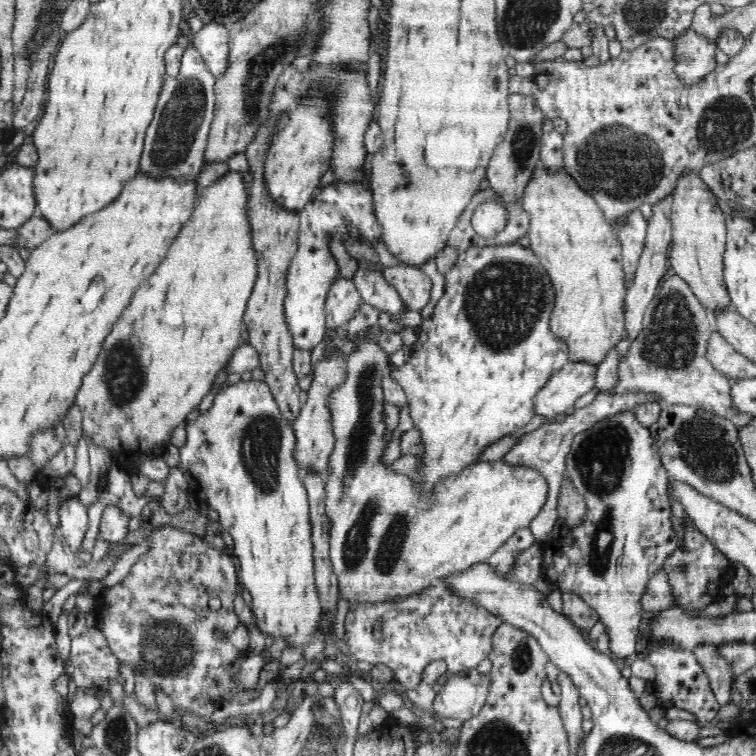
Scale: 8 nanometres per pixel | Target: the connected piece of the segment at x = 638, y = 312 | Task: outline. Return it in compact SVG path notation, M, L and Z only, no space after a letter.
M672 194L662 198L658 204L652 204L653 215L647 222L647 233L645 236L645 247L640 255L638 267L635 271L635 278L631 288L627 289L625 297L626 313L625 313L625 333L630 341L636 341L642 333L642 322L644 322L645 311L653 302L654 296L657 294L660 280L668 269L669 263L668 246L672 240L672 225L671 225L671 204Z

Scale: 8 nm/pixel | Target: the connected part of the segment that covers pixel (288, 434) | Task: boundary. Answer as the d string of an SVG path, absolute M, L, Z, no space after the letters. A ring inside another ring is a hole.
M242 379L234 385L225 386L220 392L214 396L214 404L212 407L198 416L193 422L186 423L186 443L179 448L180 461L178 468L183 472L189 480L193 480L197 484L197 491L200 491L204 504L212 507L219 514L219 524L223 530L228 532L234 540L234 552L238 556L241 566L241 584L246 588L252 597L253 618L255 624L262 634L264 634L267 642L269 638L276 640L288 640L288 648L306 648L316 632L318 620L321 614L321 602L315 585L314 561L313 561L313 542L311 539L311 520L309 517L309 500L307 490L303 484L300 470L293 454L296 444L296 437L292 424L288 423L282 412L278 410L278 403L274 401L274 395L270 392L270 388L264 381L251 379L243 381Z

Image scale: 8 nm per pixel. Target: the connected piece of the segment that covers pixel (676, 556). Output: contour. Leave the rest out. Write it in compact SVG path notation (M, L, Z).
M688 515L684 517L683 531L686 550L677 548L674 554L670 554L670 558L665 559L662 569L671 588L674 606L682 610L702 610L716 600L716 595L708 591L710 584L717 588L719 598L725 597L720 592L723 592L723 587L731 580L733 562L719 552L706 535L696 529L696 525Z

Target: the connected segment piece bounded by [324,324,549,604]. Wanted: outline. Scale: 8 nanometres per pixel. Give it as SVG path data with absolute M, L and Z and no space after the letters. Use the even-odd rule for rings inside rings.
M376 324L359 333L362 338L356 343L356 350L345 358L346 376L345 381L342 381L336 389L332 389L328 399L328 409L332 415L332 430L335 438L335 445L329 456L328 467L329 475L324 478L325 481L325 507L326 516L329 520L329 556L331 565L336 573L339 586L339 594L346 602L355 602L362 604L362 602L394 602L394 600L406 600L412 594L420 594L422 590L432 586L435 581L442 581L446 576L458 574L458 572L468 571L470 566L476 564L483 564L487 558L490 557L496 550L499 550L506 541L521 528L526 528L534 520L534 517L540 512L540 509L546 504L549 496L549 488L546 484L546 479L533 468L529 466L510 466L506 464L503 459L492 462L478 462L474 466L468 466L462 469L455 475L448 475L444 477L437 487L429 495L422 495L418 491L418 485L414 481L414 477L406 473L398 473L392 471L389 464L383 464L380 461L384 450L386 450L386 423L384 405L387 404L384 400L384 390L382 389L382 380L388 378L388 368L391 366L391 361L378 342L378 336L385 335L384 328Z

